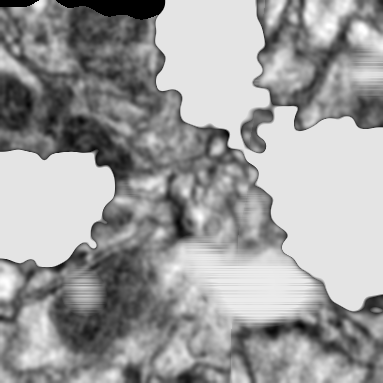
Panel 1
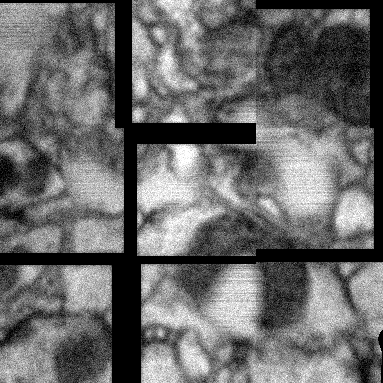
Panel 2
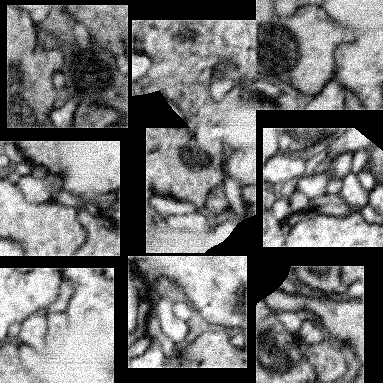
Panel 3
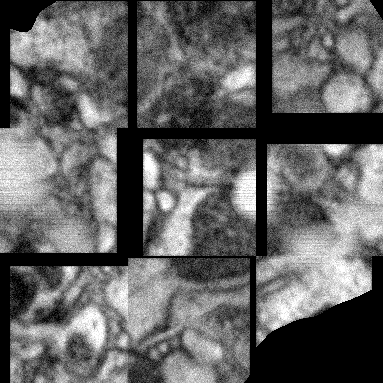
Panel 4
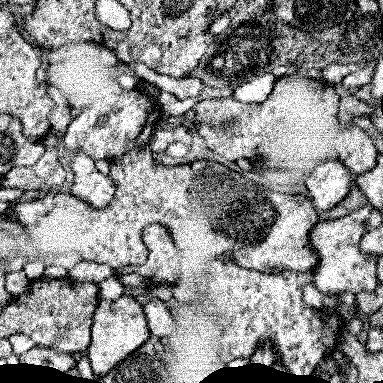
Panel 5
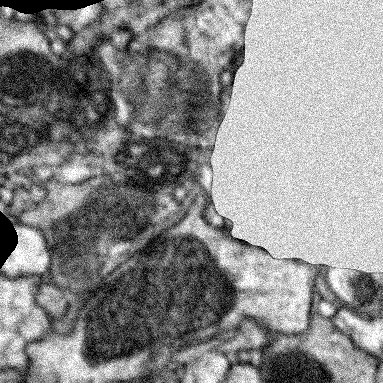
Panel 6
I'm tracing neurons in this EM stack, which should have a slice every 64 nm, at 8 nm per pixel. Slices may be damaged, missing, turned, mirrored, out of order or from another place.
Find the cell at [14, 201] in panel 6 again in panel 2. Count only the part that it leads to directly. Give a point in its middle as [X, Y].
[358, 150]

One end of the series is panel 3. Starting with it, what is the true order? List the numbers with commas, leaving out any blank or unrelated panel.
3, 5, 1, 2, 4, 6

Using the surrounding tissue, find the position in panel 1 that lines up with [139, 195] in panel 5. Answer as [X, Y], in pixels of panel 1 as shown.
[193, 286]

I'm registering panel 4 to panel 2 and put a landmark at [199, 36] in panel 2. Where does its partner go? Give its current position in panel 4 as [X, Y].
[99, 63]

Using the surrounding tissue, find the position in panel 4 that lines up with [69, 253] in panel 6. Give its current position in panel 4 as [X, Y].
[303, 154]

